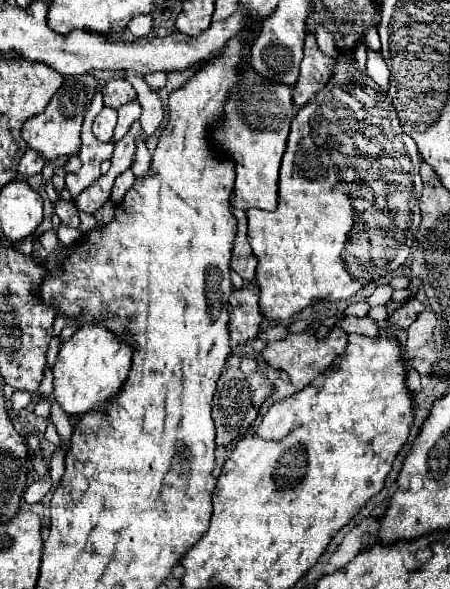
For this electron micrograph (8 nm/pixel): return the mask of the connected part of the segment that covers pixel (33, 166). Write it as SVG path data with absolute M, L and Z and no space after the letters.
M26 151L24 157L20 159L18 173L24 175L24 177L32 177L32 175L42 173L44 165L46 165L46 163L40 163L40 155L36 155L36 151Z

